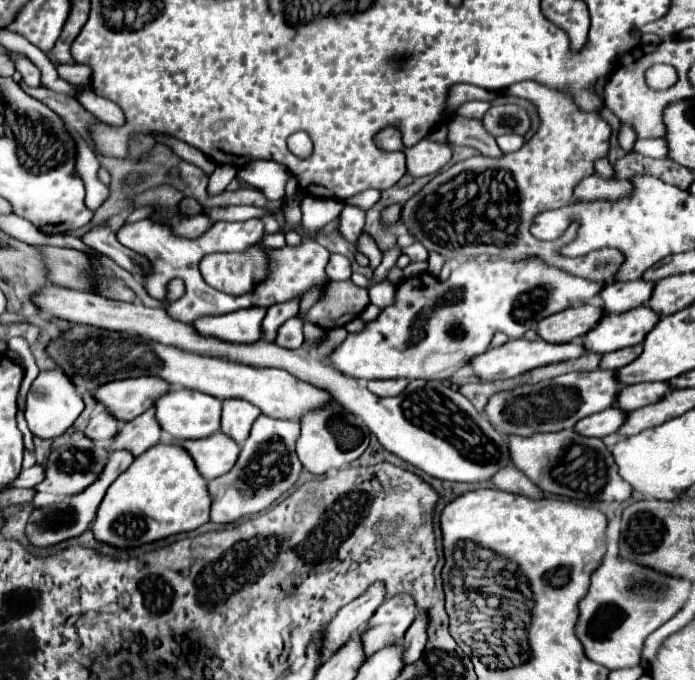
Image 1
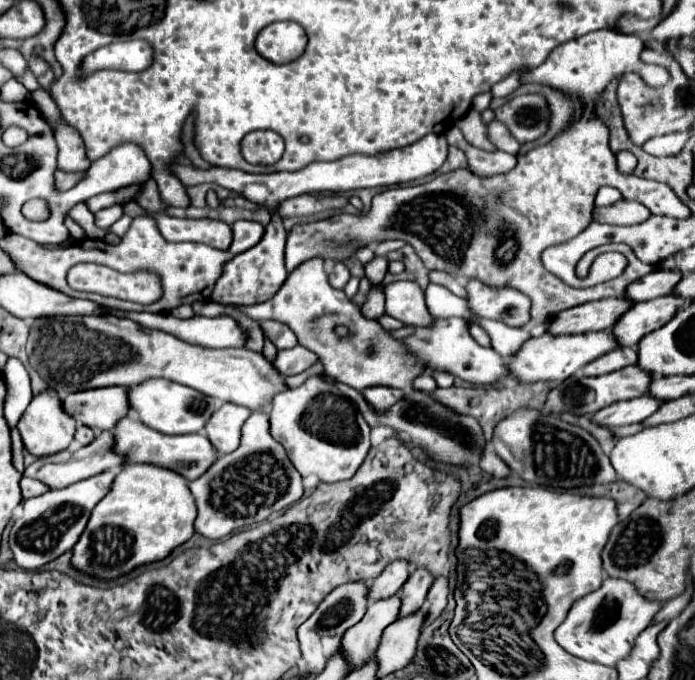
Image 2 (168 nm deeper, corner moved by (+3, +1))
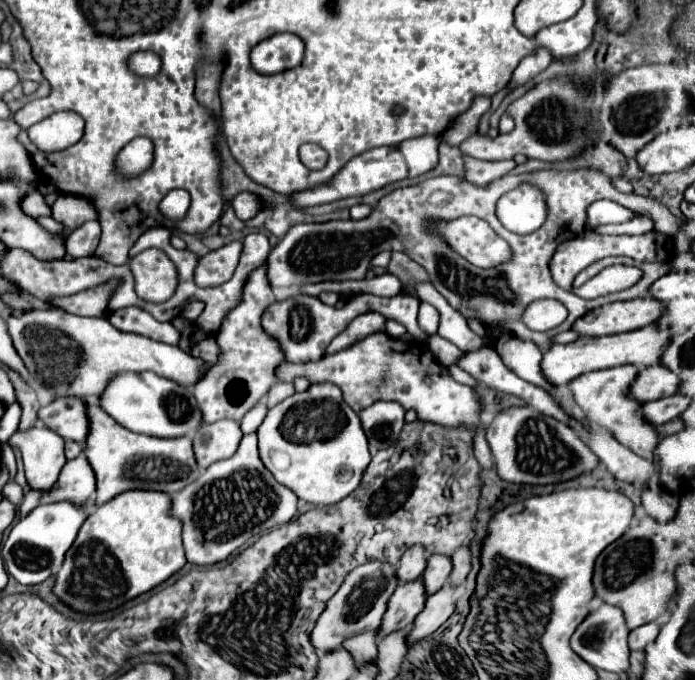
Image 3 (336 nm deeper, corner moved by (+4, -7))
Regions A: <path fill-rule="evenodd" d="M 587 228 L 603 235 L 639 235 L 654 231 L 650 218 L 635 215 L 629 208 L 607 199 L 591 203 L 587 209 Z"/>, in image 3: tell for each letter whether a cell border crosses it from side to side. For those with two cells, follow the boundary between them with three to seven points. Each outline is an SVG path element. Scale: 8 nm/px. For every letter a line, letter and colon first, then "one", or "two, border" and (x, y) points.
A: two, border (636, 215), (621, 222), (600, 224), (593, 228)

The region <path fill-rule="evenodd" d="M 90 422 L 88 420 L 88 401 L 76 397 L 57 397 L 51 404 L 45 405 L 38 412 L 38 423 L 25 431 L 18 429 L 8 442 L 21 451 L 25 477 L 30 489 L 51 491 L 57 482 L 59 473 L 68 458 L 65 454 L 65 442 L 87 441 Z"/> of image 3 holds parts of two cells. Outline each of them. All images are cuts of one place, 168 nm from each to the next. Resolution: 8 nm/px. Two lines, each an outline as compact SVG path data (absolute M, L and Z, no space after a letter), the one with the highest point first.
M57 397L39 410L38 423L60 434L65 441L85 443L90 430L88 401L76 397Z
M34 423L25 431L18 429L10 442L21 451L25 477L30 489L51 491L68 458L65 454L65 438L52 430Z

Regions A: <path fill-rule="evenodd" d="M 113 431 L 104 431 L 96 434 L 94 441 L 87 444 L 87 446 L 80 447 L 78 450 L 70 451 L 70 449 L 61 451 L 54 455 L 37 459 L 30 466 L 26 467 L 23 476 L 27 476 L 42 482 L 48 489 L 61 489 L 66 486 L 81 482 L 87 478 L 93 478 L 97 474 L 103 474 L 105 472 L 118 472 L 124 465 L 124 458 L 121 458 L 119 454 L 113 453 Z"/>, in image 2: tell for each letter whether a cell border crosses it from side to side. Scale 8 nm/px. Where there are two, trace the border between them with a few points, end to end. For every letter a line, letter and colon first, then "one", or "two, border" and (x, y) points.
A: one

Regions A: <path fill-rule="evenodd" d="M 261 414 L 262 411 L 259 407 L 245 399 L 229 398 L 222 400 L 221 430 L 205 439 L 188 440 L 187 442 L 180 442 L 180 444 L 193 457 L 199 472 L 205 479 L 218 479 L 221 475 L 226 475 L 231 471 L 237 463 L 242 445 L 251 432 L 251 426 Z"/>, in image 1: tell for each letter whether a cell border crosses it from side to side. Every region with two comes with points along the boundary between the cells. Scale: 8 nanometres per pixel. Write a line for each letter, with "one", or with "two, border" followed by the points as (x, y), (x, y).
A: two, border (220, 430), (228, 434), (241, 446)

